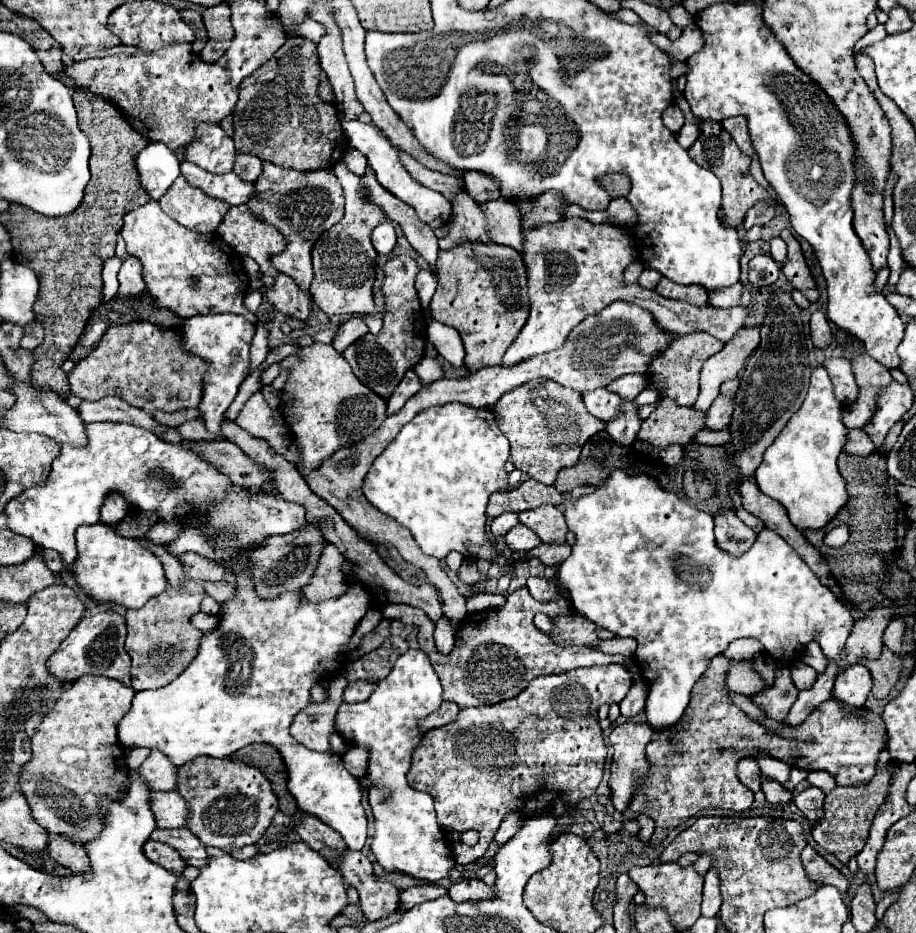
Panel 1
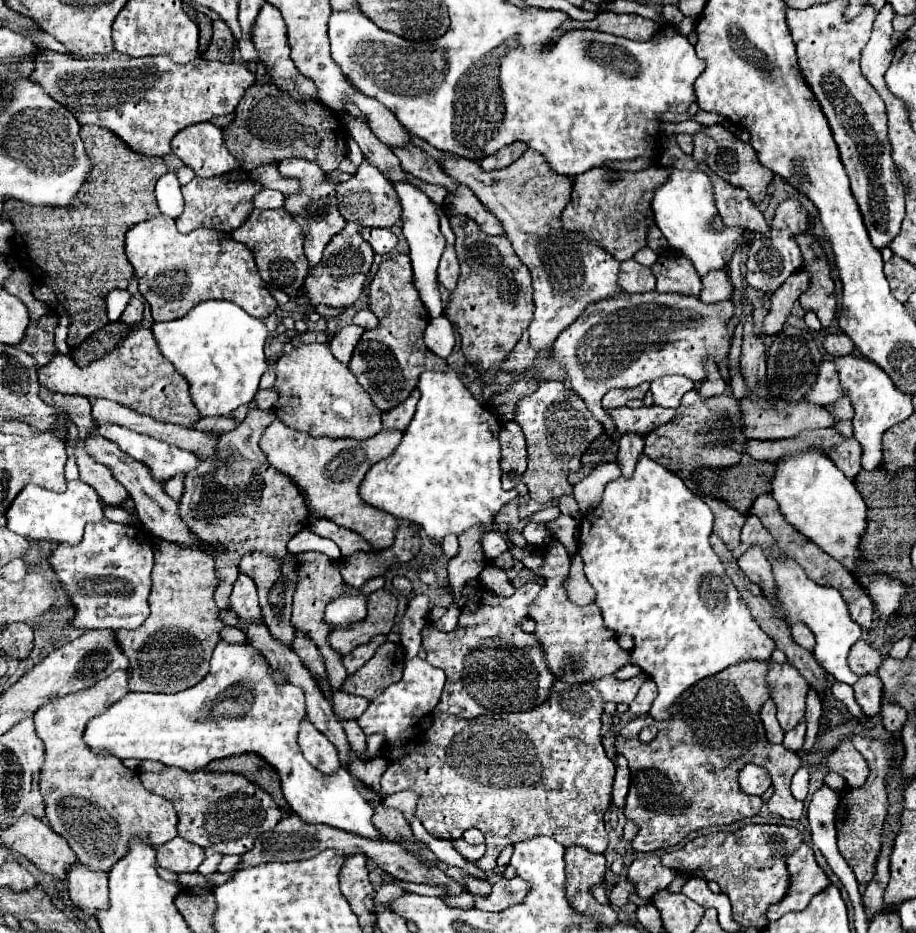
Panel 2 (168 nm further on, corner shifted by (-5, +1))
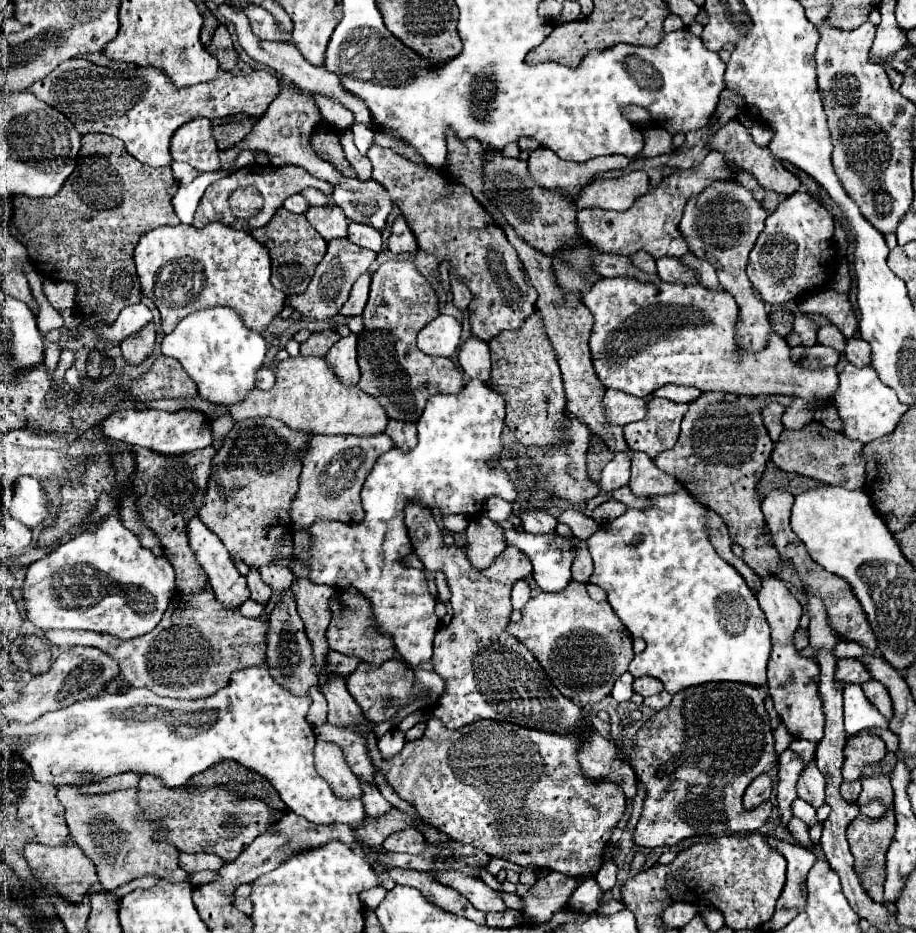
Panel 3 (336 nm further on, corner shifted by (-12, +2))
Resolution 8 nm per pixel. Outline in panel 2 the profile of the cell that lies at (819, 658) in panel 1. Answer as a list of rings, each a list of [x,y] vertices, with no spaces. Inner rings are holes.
[[[836,681],[832,687],[833,696],[843,702],[847,710],[863,724],[871,727],[870,721],[866,719],[866,715],[861,710],[854,698],[853,687],[842,682]]]

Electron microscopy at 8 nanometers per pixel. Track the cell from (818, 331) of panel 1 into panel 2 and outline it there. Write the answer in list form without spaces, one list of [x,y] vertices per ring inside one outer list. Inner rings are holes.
[[[830,334],[824,340],[824,348],[832,356],[848,356],[854,350],[854,342],[846,334]]]

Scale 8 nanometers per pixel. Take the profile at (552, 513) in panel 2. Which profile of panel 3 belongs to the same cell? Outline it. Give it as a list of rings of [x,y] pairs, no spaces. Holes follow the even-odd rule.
[[[565,509],[559,515],[559,523],[567,523],[573,535],[579,539],[589,539],[591,533],[599,529],[599,525],[591,517],[585,517],[581,511],[575,511],[575,509]]]

